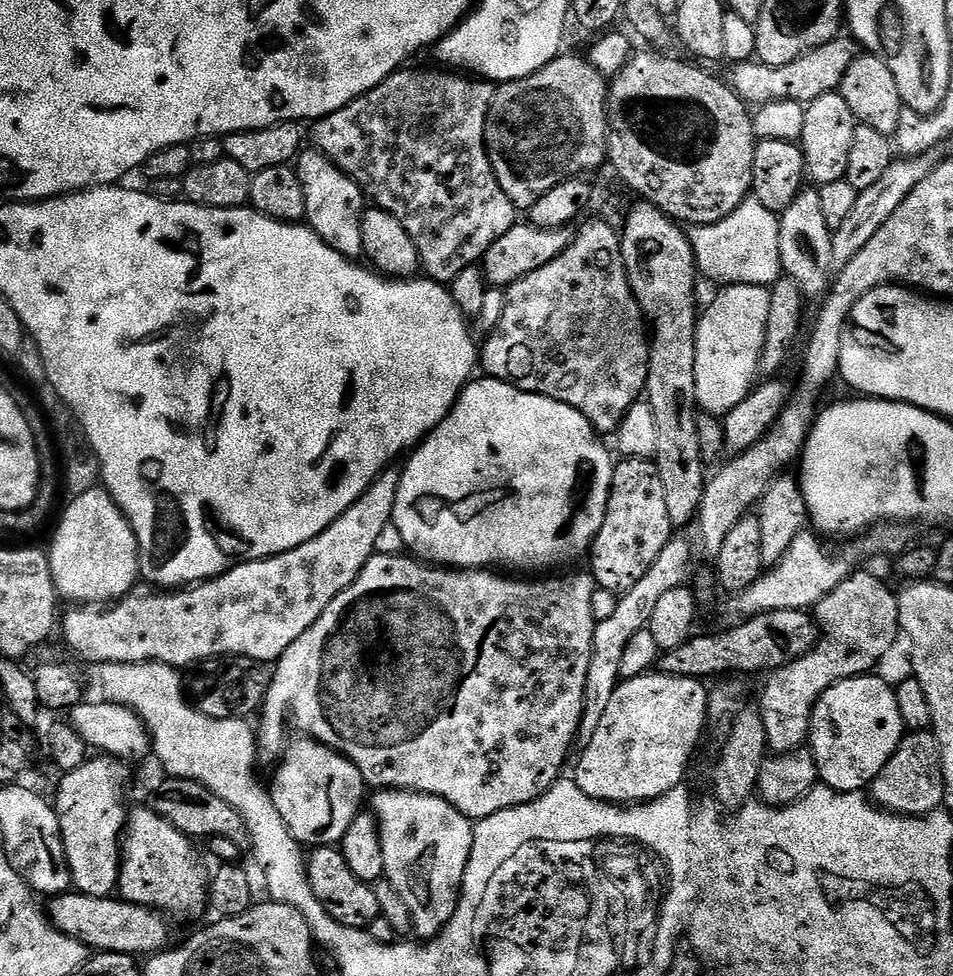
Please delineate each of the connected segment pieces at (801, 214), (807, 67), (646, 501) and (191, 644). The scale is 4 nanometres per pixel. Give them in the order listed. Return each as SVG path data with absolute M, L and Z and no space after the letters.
M805 187L786 209L779 213L780 237L780 267L783 275L790 276L798 282L798 286L804 291L809 301L819 301L827 297L830 285L834 280L834 269L832 267L832 245L833 228L826 222L826 214L822 214L822 198L815 187Z
M841 34L830 42L802 54L802 58L794 58L794 62L786 62L786 66L766 66L759 62L732 64L730 87L749 106L761 106L779 100L793 100L806 106L814 102L814 98L822 98L822 94L837 91L857 55L856 41L851 35Z
M621 459L612 469L612 493L606 518L590 549L590 574L597 585L617 594L638 586L646 570L658 562L673 535L674 525L670 522L670 510L666 510L662 478L658 478L655 463L652 460Z
M385 470L381 472L377 480L362 494L362 498L358 498L358 502L354 502L354 506L350 506L350 510L342 513L329 528L322 530L322 534L318 534L318 538L310 538L310 542L306 542L294 550L283 552L277 556L271 556L265 560L247 560L245 564L238 564L236 567L230 569L229 572L223 572L220 576L215 576L213 580L201 580L198 584L185 586L179 590L161 590L155 586L137 586L131 592L127 592L121 600L117 600L104 607L69 607L69 612L65 616L63 613L62 616L62 632L64 628L64 640L68 643L69 650L74 655L81 656L89 666L109 664L110 662L126 662L127 664L154 662L155 664L169 664L171 668L183 670L183 668L190 667L191 664L200 666L205 662L212 662L217 658L227 658L229 656L245 656L251 660L261 662L275 662L279 660L280 655L287 648L294 646L294 642L298 642L298 638L302 638L302 634L306 634L306 630L310 630L310 626L314 626L314 622L318 622L318 618L324 613L326 606L330 606L330 602L334 602L334 598L338 598L338 594L342 594L342 590L346 590L356 581L358 574L362 574L366 562L370 562L370 558L377 555L376 547L378 546L378 538L381 536L382 530L386 530L386 526L392 523L394 502L398 498L400 472L396 470L394 472L392 471Z

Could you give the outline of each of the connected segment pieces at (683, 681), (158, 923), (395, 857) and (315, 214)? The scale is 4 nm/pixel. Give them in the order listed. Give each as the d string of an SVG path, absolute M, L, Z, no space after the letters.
M645 674L638 678L621 680L620 685L614 690L614 698L610 698L610 703L606 706L606 715L602 717L602 722L598 722L598 730L594 730L594 738L590 738L584 745L584 753L580 756L580 761L576 764L574 779L577 786L582 790L582 794L590 794L590 798L605 800L608 804L622 804L631 806L633 804L647 804L650 800L657 800L662 794L670 790L681 787L685 783L684 775L688 772L688 763L692 760L692 755L696 752L696 747L700 744L700 735L704 732L704 724L709 723L708 719L708 697L709 689L705 681L694 678L682 678L681 676L665 676L663 674Z
M75 890L51 897L49 904L52 905L47 905L46 911L52 927L97 953L124 952L127 956L140 958L143 952L155 954L169 947L169 921L161 913L140 904L130 904L112 896L87 896Z
M380 790L373 796L376 797L373 798L370 808L380 823L382 855L386 858L385 877L392 883L394 890L402 894L406 906L410 906L415 935L420 938L433 938L450 922L456 903L460 900L462 878L466 874L466 862L470 858L473 821L450 802L430 794Z
M315 150L301 151L294 161L294 167L298 178L302 182L302 190L306 194L306 214L304 220L307 227L326 242L338 254L349 258L360 258L364 256L362 246L362 218L366 211L366 197L364 191L355 184L352 179L326 154Z

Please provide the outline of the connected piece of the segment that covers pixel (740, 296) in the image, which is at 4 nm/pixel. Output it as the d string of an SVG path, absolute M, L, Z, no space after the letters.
M729 284L712 300L712 305L708 309L703 309L702 315L696 321L696 403L701 413L717 418L723 417L724 413L734 410L734 406L738 406L738 402L742 402L748 397L748 393L752 391L757 383L756 376L761 375L760 370L760 355L764 350L766 342L766 324L770 318L770 298L771 291L762 286L754 286L753 284Z

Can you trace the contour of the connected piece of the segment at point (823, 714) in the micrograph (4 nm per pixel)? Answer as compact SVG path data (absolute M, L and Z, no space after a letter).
M876 674L855 676L843 680L841 684L830 686L826 694L816 704L812 711L812 730L810 733L810 751L817 762L819 779L825 785L839 792L859 792L867 789L874 778L890 762L894 750L898 750L904 741L906 729L902 722L902 714L898 711L898 698L895 687L884 680L879 680Z

